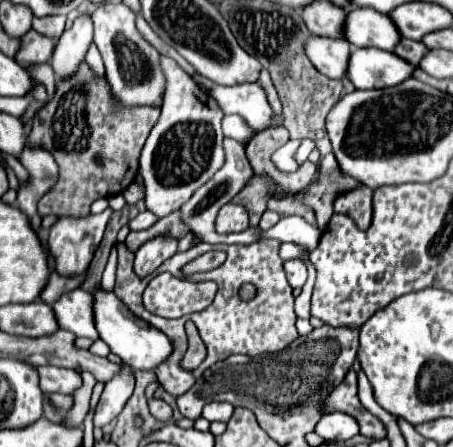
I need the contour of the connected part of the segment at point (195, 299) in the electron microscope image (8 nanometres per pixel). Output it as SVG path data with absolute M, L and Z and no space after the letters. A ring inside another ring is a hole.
M168 272L150 280L144 290L144 306L162 318L182 318L204 310L216 296L214 282L190 282Z

